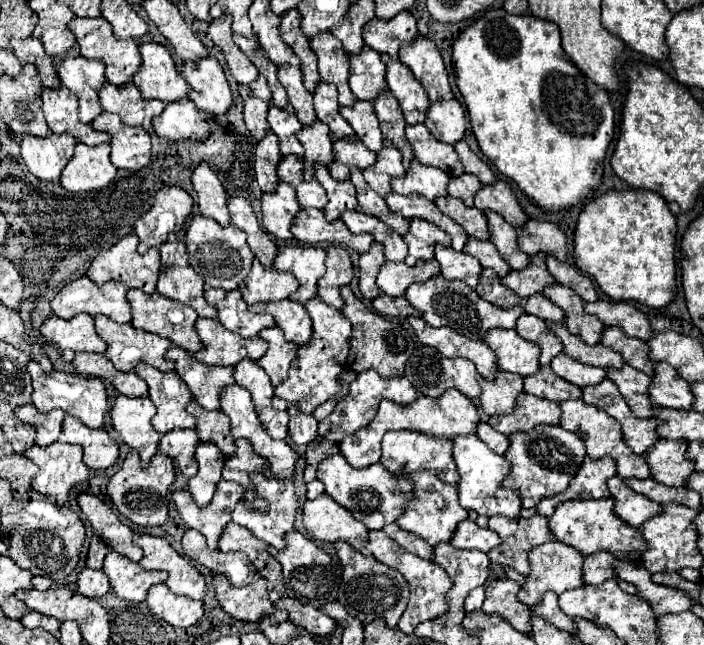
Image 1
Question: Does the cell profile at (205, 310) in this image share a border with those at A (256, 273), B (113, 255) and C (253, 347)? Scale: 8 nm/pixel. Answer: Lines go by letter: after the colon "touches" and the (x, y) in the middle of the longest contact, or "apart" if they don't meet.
A: apart
B: touches (157, 277)
C: touches (207, 317)

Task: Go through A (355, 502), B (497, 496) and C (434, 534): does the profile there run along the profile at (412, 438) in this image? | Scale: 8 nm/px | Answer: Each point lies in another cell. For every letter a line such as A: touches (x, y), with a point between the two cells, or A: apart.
A: touches (385, 467)
B: touches (454, 461)
C: touches (436, 474)

